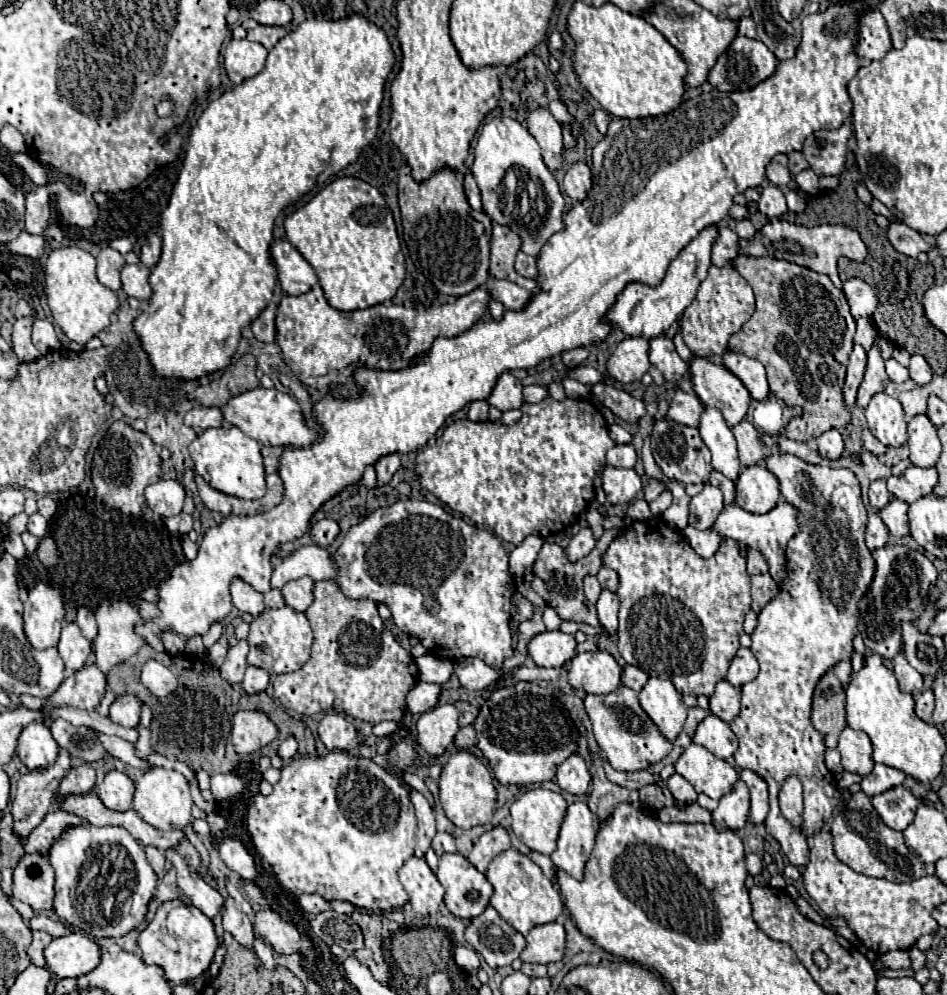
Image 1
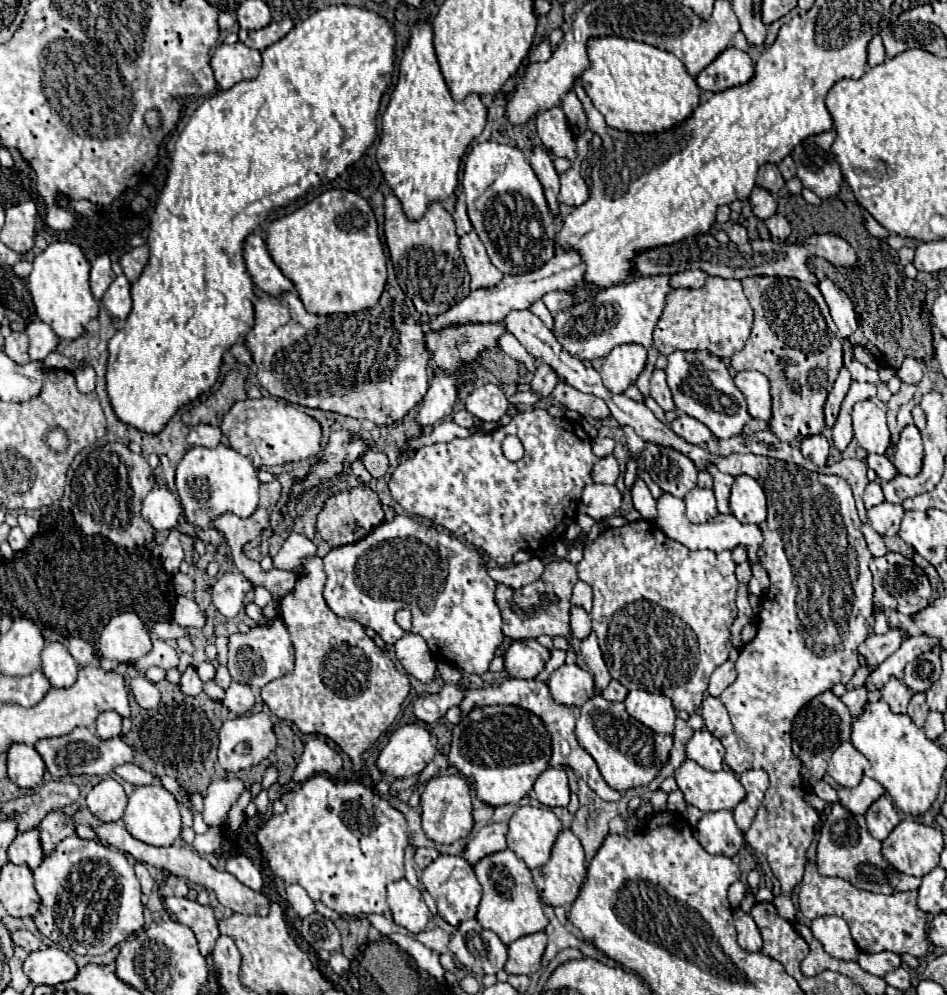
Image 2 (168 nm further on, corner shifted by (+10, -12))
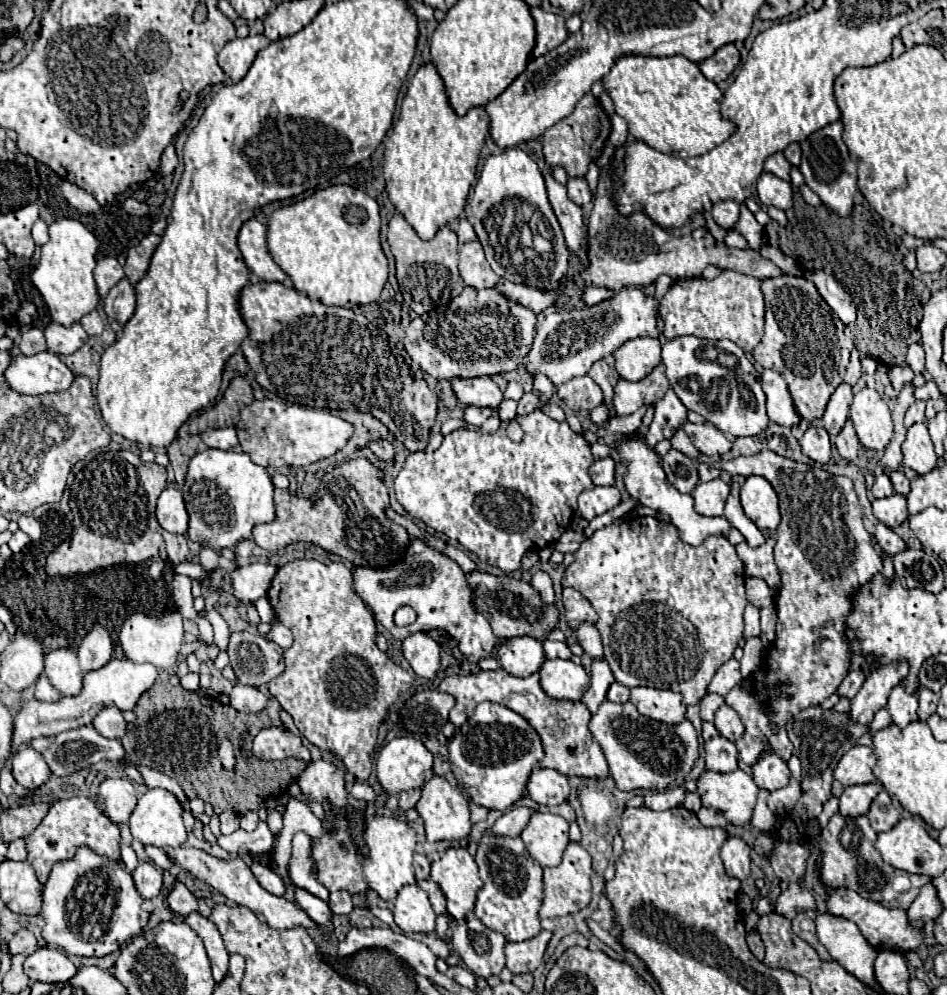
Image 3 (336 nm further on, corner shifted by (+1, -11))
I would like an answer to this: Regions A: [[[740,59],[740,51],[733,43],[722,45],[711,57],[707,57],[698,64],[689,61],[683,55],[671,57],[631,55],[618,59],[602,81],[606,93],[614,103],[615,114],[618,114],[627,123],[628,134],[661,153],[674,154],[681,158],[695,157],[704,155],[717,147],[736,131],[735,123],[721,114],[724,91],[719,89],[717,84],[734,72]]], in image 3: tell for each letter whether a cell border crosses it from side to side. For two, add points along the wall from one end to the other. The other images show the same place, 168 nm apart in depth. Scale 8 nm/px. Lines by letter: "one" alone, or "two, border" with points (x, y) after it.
A: two, border (698, 64), (698, 69), (716, 84)

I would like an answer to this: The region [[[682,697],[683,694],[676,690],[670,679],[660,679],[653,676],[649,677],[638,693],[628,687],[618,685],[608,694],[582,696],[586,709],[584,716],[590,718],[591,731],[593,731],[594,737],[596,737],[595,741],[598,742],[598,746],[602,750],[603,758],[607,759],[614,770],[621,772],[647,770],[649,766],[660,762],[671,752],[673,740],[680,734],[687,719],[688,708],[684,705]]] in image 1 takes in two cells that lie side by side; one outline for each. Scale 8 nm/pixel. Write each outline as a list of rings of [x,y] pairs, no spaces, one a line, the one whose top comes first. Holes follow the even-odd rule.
[[[650,676],[637,693],[642,709],[668,740],[676,739],[687,719],[688,708],[670,679]]]
[[[618,685],[608,694],[587,694],[582,698],[586,709],[584,716],[590,718],[595,741],[602,750],[603,758],[607,759],[614,770],[621,772],[647,770],[649,766],[660,762],[671,752],[673,741],[665,738],[650,716],[644,712],[634,690]]]

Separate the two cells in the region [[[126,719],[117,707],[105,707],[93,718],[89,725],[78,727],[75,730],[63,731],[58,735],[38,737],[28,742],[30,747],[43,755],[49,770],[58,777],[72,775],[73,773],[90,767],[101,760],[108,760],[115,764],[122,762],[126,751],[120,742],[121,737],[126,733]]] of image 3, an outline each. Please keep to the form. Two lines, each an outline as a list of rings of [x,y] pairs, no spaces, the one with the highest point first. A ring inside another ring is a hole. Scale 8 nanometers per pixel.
[[[105,707],[93,718],[91,726],[106,739],[120,740],[126,733],[126,719],[117,707]]]
[[[91,724],[78,727],[75,730],[63,731],[58,735],[31,739],[28,744],[35,751],[38,751],[40,755],[43,755],[43,759],[47,762],[49,770],[58,777],[72,775],[81,769],[101,762],[101,760],[108,760],[109,762],[119,764],[126,755],[126,751],[123,749],[120,740],[102,737]]]

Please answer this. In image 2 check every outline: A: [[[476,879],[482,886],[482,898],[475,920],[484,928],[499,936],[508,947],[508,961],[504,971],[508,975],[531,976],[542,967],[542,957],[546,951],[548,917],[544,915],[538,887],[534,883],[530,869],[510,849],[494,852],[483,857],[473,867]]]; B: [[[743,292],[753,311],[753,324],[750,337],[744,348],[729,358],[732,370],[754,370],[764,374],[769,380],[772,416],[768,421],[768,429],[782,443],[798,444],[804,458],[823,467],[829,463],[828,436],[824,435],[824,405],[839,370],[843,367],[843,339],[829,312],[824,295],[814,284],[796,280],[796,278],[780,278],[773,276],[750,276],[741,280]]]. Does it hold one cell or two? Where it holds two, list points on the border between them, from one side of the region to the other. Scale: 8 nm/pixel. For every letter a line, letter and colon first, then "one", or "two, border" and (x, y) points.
A: two, border (544, 931), (522, 935), (506, 946)
B: two, border (823, 433), (808, 435), (798, 444)

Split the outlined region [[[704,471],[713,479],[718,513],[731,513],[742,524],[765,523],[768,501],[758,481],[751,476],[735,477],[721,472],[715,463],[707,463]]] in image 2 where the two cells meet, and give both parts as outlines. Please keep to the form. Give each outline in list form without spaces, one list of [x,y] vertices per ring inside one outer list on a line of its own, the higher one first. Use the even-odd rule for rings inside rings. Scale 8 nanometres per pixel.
[[[707,463],[704,471],[708,472],[713,479],[713,492],[717,501],[718,513],[730,513],[729,499],[735,476],[727,474],[727,472],[721,472],[715,463]]]
[[[751,476],[735,477],[729,499],[730,513],[742,524],[763,525],[767,520],[766,494]]]

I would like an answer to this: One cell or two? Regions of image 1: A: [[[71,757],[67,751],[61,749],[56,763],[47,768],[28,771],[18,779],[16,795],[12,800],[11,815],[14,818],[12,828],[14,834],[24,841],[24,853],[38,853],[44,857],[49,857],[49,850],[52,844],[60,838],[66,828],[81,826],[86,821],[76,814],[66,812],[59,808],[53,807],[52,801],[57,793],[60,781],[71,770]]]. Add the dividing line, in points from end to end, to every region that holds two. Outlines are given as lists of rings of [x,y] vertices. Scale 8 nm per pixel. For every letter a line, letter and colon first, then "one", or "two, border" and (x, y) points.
A: two, border (53, 807), (38, 823), (25, 838)

